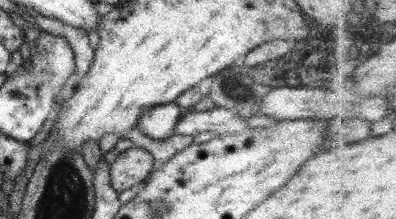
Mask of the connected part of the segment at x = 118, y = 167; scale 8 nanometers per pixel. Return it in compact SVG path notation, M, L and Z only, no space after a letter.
M130 147L118 154L115 162L108 166L111 189L119 194L144 183L153 164L152 156L141 148Z

